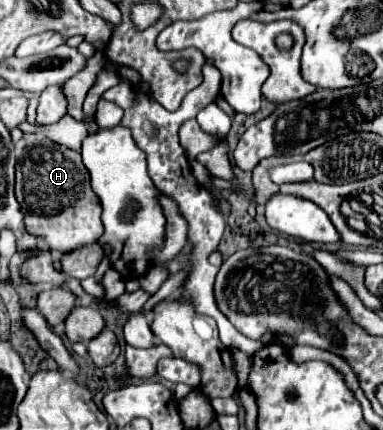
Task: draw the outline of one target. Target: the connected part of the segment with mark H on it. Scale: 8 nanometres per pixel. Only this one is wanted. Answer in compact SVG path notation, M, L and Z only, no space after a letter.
M40 139L34 145L26 147L16 161L16 199L20 203L20 209L24 211L24 223L28 233L40 237L50 249L66 253L82 245L92 245L102 235L100 201L90 189L90 177L78 151L60 147L58 143L52 143L48 139Z

